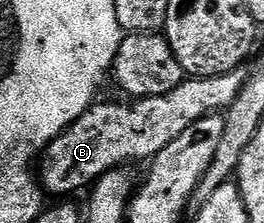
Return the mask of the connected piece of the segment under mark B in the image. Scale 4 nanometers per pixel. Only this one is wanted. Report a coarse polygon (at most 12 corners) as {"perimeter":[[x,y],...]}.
{"perimeter":[[239,67],[168,95],[91,105],[42,150],[54,199],[149,162],[229,109]]}

